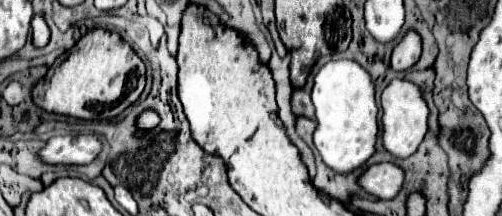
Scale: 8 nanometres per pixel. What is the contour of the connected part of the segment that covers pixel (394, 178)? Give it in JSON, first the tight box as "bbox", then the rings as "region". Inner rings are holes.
{"bbox":[358,163,404,199],"region":[[[380,163],[380,165],[370,165],[360,177],[358,185],[372,197],[376,199],[392,199],[404,181],[404,173],[400,167],[392,163]]]}

